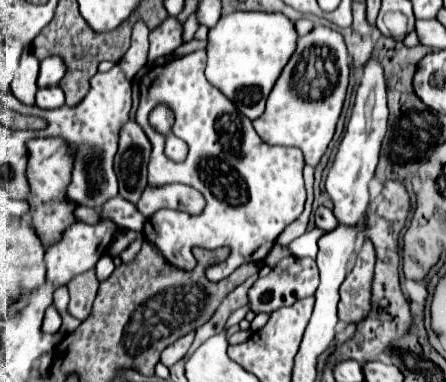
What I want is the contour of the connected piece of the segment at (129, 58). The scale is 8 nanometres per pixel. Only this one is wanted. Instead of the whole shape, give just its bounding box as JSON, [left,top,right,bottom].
[120,20,148,78]

